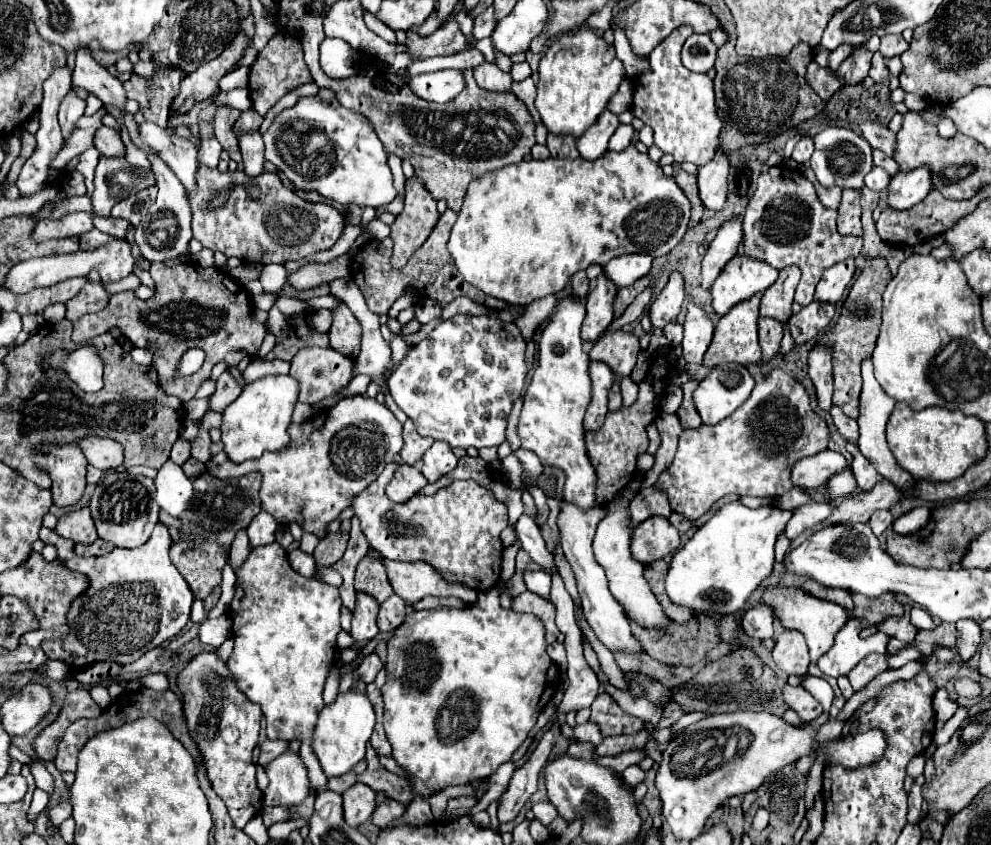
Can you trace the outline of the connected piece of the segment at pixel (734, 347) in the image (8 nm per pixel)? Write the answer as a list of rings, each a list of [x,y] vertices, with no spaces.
[[[755,293],[749,301],[741,301],[741,305],[735,305],[735,309],[729,309],[729,313],[725,313],[717,321],[713,341],[711,341],[705,357],[703,357],[703,365],[715,367],[715,365],[725,363],[725,361],[733,361],[733,363],[741,363],[741,365],[759,363],[759,359],[761,359],[761,349],[757,343],[759,301],[761,301],[761,293]]]

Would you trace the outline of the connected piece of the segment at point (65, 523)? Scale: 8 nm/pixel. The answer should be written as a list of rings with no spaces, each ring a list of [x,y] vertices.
[[[87,507],[63,515],[57,523],[57,533],[61,533],[63,537],[67,537],[75,543],[85,543],[85,545],[93,543],[99,537],[93,517]]]

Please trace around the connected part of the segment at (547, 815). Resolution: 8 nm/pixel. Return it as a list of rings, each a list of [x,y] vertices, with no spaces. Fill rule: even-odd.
[[[548,801],[539,802],[532,807],[535,819],[539,820],[544,826],[548,826],[556,817],[556,808]]]

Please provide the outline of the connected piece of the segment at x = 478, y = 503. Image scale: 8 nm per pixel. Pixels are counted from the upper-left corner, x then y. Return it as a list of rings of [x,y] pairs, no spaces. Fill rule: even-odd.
[[[397,461],[389,463],[383,473],[353,499],[353,511],[373,549],[385,559],[427,561],[441,571],[447,581],[463,583],[475,591],[493,589],[501,577],[503,543],[499,533],[509,525],[507,507],[491,491],[473,479],[455,481],[431,497],[413,497],[407,503],[393,503],[385,495],[389,477]]]

